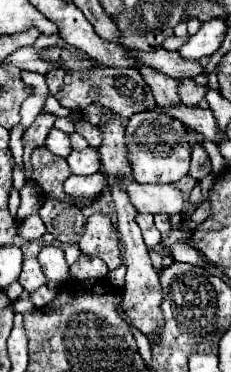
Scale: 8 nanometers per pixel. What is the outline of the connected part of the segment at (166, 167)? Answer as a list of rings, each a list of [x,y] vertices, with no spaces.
[[[138,112],[126,124],[128,162],[138,184],[174,184],[188,174],[190,168],[190,132],[188,128],[164,112]]]

